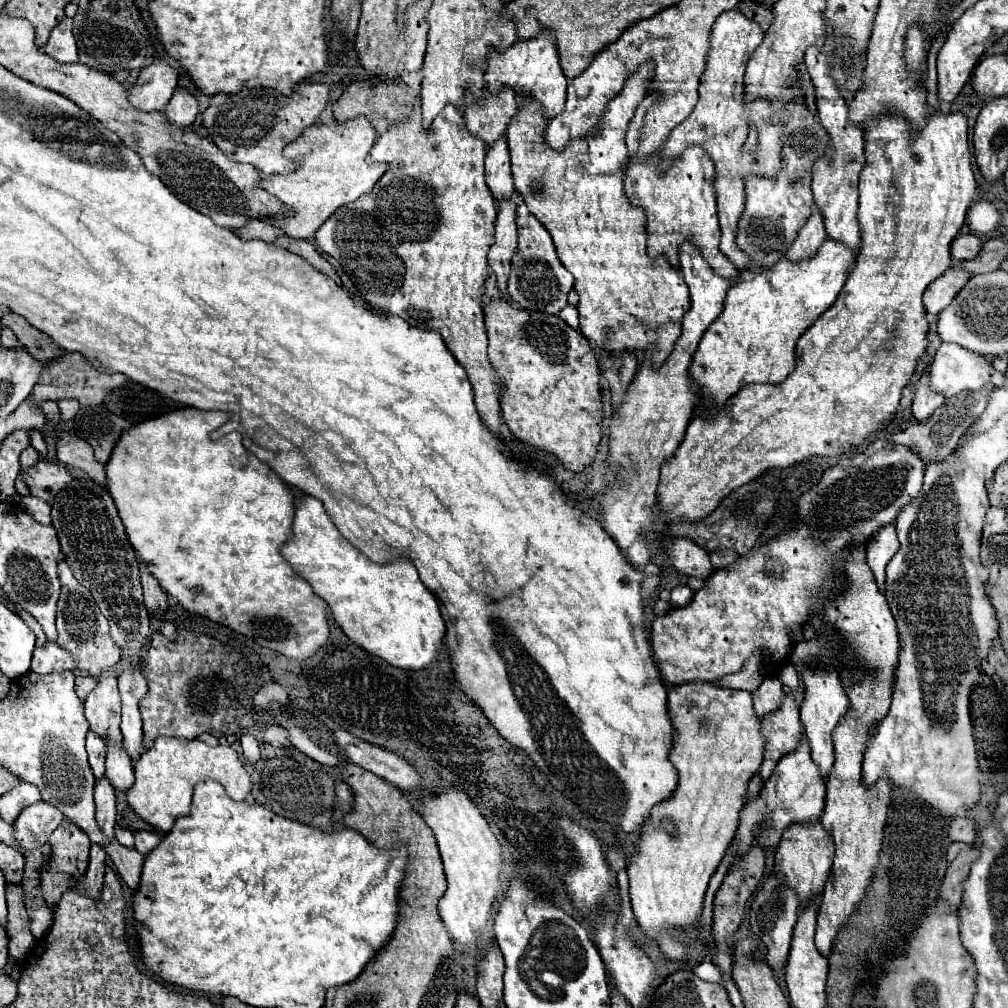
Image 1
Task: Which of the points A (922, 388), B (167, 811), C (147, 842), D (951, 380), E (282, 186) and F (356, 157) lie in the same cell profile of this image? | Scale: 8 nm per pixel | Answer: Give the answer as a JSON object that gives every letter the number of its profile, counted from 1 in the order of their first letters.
{"A":1,"B":2,"C":3,"D":4,"E":5,"F":5}

